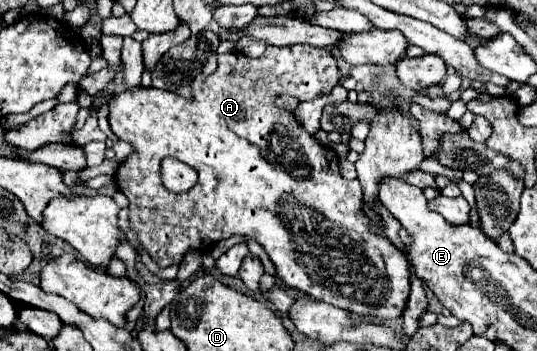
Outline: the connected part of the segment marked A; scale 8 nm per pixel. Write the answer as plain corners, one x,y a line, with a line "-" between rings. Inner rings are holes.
269,45
265,55
261,55
259,59
251,59
251,57
247,57
243,53
225,53
225,55
217,57
217,63
219,63
219,67
217,67
217,71
213,75
199,75
199,79
193,79
193,83
191,83
193,97
191,99
185,99
185,97
181,97
181,95
177,95
173,91
165,91
165,89
157,89
157,87
135,87
135,89
127,89
127,91
123,91
119,95
113,95
109,99
109,125
111,125
111,131
121,141
127,141
133,147
131,155
119,165
117,173
115,173
115,181
117,181
119,191
123,191
127,195
127,199
129,199
129,223
131,223
131,229
137,235
141,247
151,255
151,259
159,267
169,267
169,265
181,263
183,255
189,249
199,249
201,247
199,251
205,251
203,247
209,247
209,245
213,245
213,243
217,243
221,239
227,239
231,235
247,235
249,239
255,239
267,251
269,259
273,261
273,265
277,269
277,275
281,277
281,281
285,285
305,291
315,301
331,303
331,305
341,307
341,309
345,309
349,313
355,313
355,315
399,317
403,313
405,301
409,297
409,275
411,275
409,259
379,229
371,229
367,225
367,217
361,211
361,207
363,207
361,185
359,185
357,179
347,181
347,179
341,177
339,159
337,159
335,151
331,147
319,145
319,141
313,135
305,133
303,127
297,123
293,113
279,111
273,105
273,101
275,101
275,97
279,93
289,93
291,97
297,97
299,101
309,101
309,99
329,95
331,89
337,85
337,81
341,77
337,61
331,55
331,51
319,49
319,47
313,47
313,45
289,45
289,47
273,47
273,45
-
167,155
187,163
189,167
193,167
199,173
197,185
193,189
173,195
163,187
159,167
161,167
161,159
167,157

